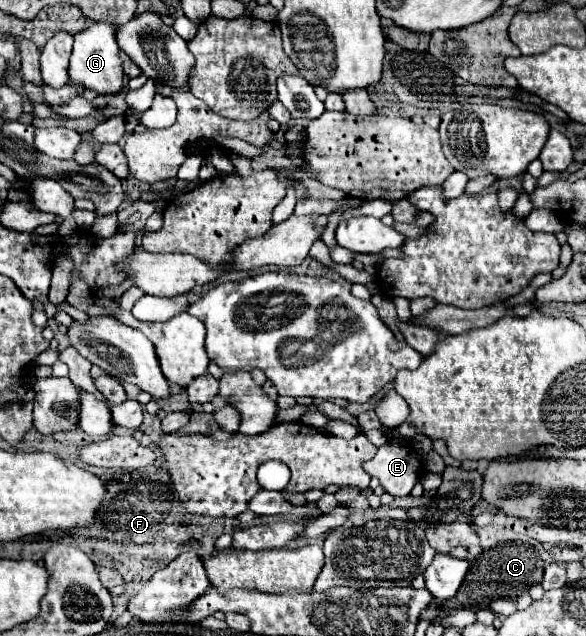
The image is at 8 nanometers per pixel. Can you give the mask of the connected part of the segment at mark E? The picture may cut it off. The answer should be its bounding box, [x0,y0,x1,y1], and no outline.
[363,443,421,497]

